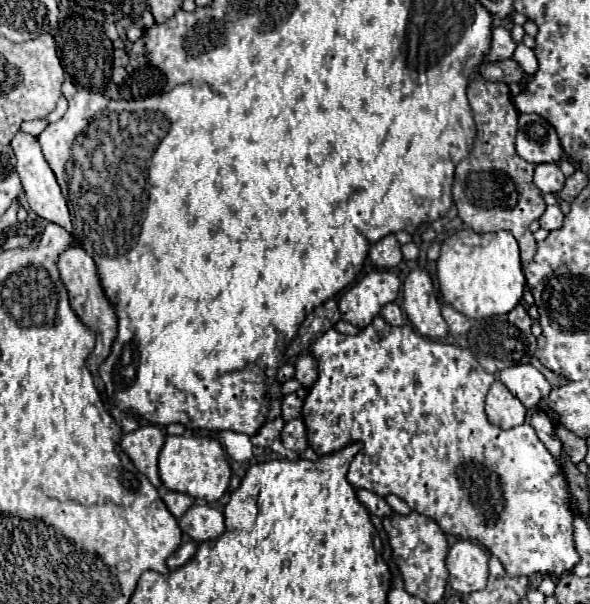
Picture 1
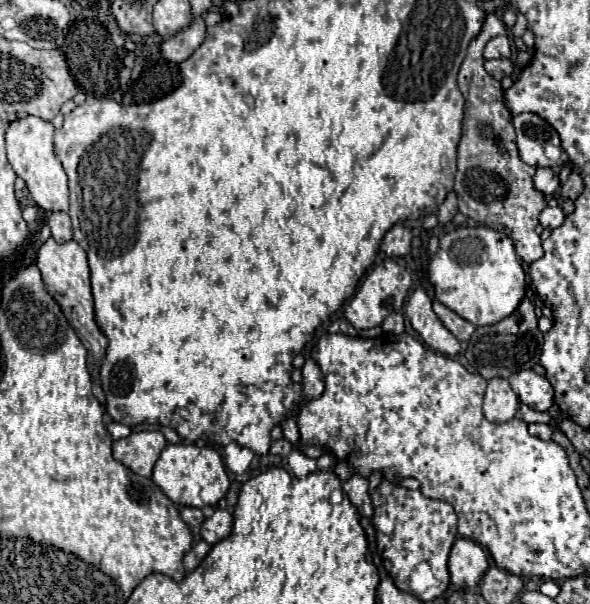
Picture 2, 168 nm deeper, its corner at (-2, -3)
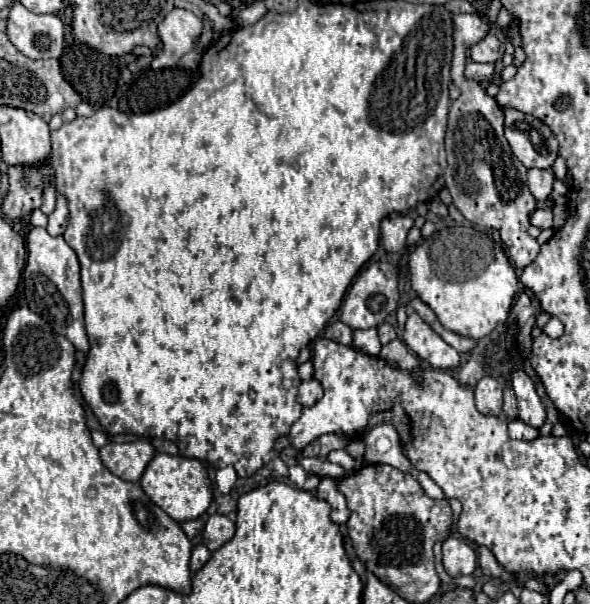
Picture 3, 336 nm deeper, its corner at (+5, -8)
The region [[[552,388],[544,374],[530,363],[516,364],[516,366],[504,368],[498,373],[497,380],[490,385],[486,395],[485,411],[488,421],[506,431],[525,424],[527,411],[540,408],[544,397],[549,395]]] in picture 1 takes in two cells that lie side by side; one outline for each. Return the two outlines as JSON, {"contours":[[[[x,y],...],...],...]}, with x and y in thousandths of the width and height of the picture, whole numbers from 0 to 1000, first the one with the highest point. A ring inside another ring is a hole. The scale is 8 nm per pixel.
{"contours":[[[[898,601],[875,603],[875,606],[854,609],[844,618],[844,627],[895,679],[915,675],[922,657],[927,657],[937,642],[922,624],[922,619]]],[[[842,626],[827,644],[822,680],[832,702],[859,714],[892,700],[895,677]]]]}

